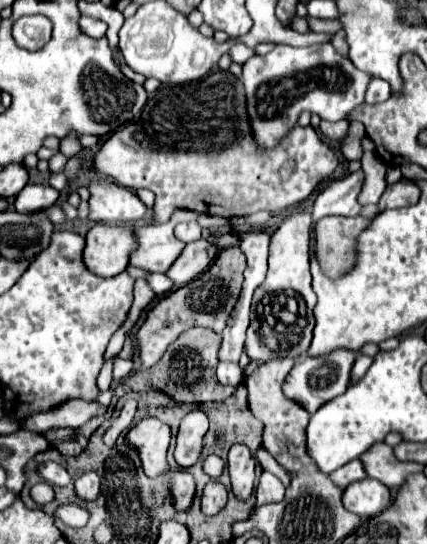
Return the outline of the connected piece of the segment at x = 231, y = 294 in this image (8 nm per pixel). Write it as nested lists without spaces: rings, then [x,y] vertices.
[[[231,245],[231,247],[223,249],[223,251],[219,251],[213,265],[199,279],[195,279],[191,283],[193,287],[185,285],[181,289],[171,291],[163,299],[159,299],[153,305],[153,309],[147,313],[145,321],[141,323],[141,327],[135,333],[135,339],[137,339],[137,355],[135,355],[135,359],[139,361],[141,369],[153,367],[161,359],[165,349],[183,331],[187,331],[193,325],[209,327],[215,333],[221,333],[225,329],[225,323],[229,321],[229,315],[231,315],[239,295],[241,295],[243,271],[245,271],[245,253],[241,251],[239,245]]]

